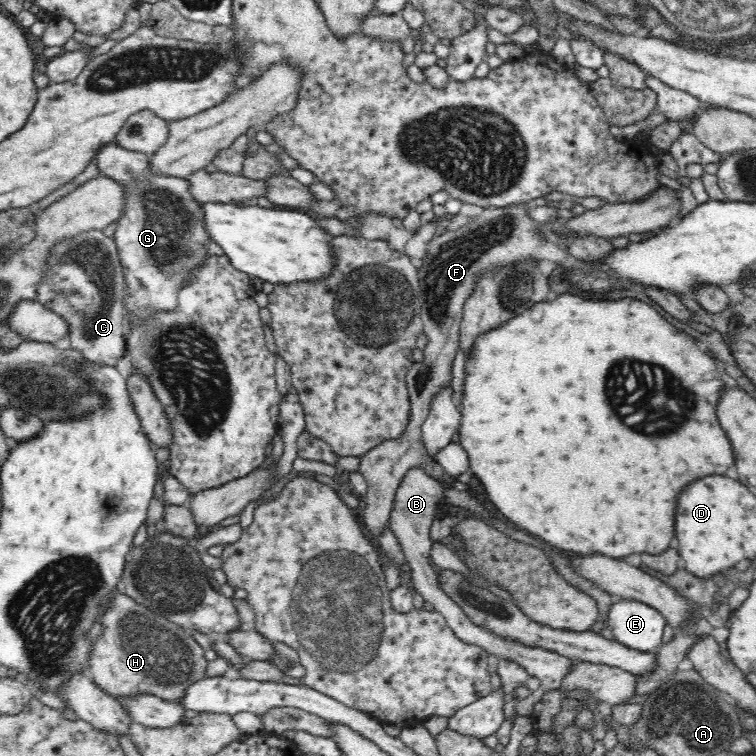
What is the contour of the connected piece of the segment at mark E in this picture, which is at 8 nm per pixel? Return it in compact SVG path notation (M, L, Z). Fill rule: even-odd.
M618 598L610 606L607 627L612 629L614 638L620 644L640 652L654 652L662 646L662 635L667 621L652 606Z

